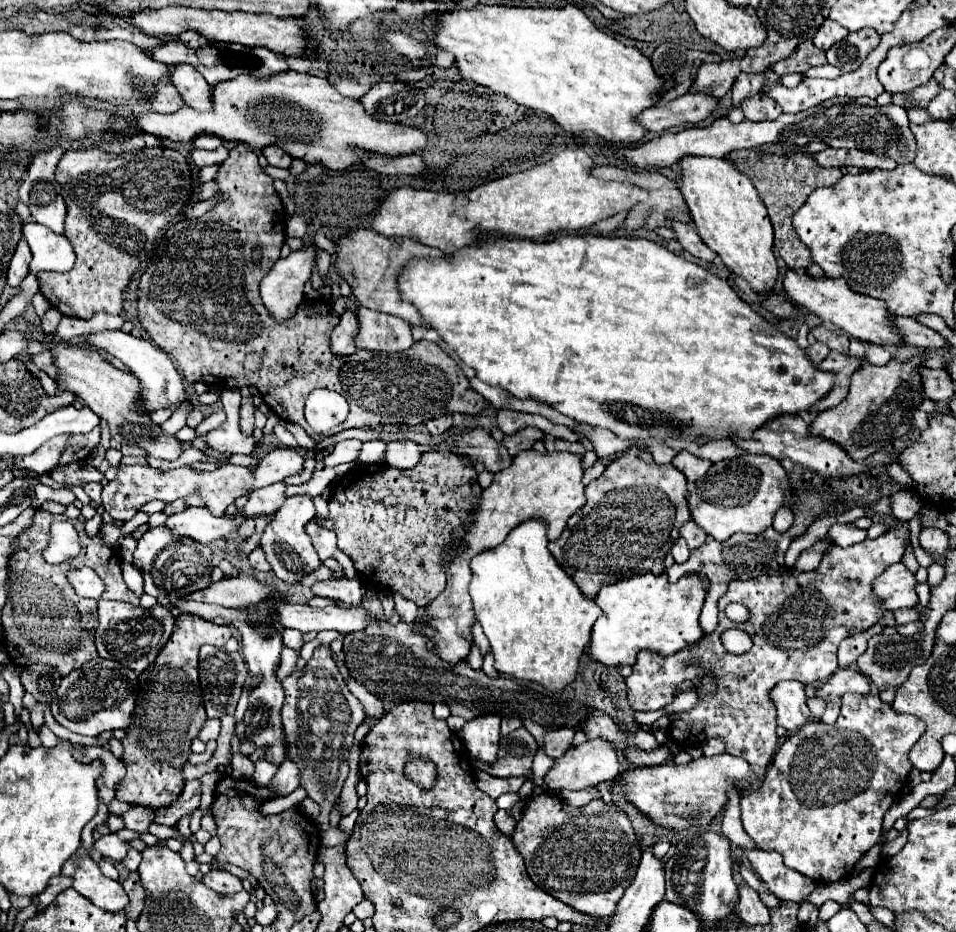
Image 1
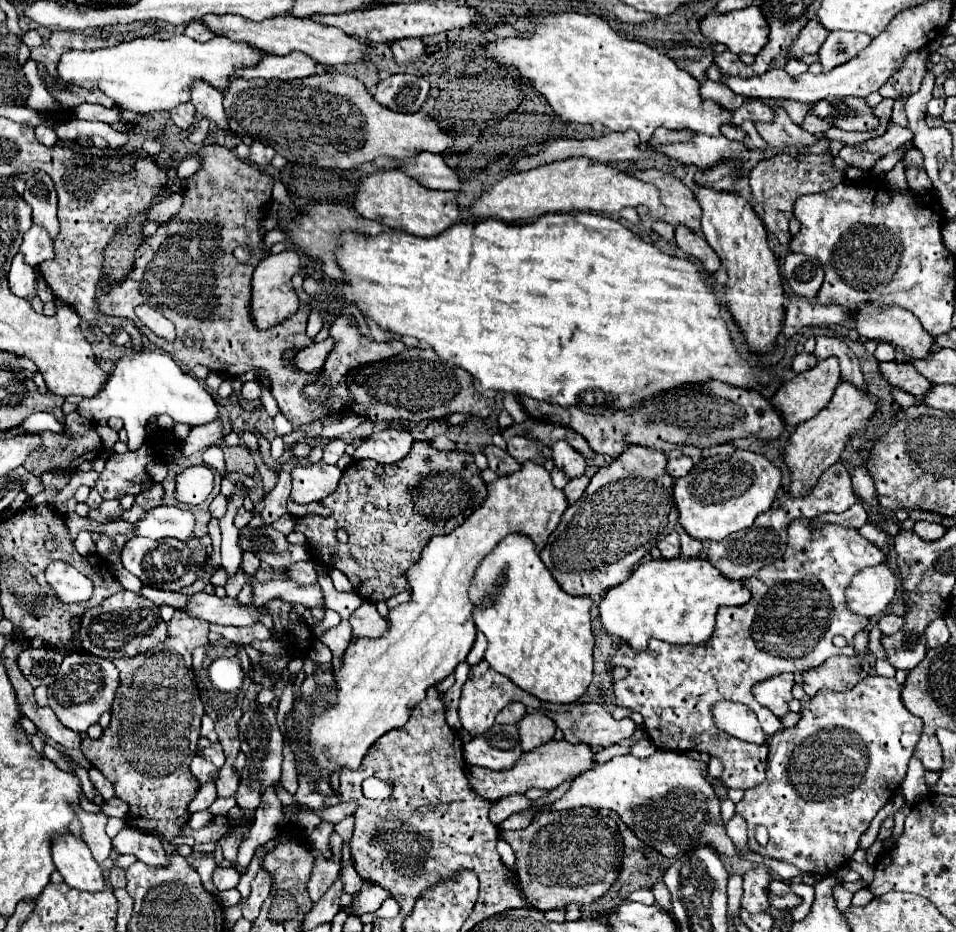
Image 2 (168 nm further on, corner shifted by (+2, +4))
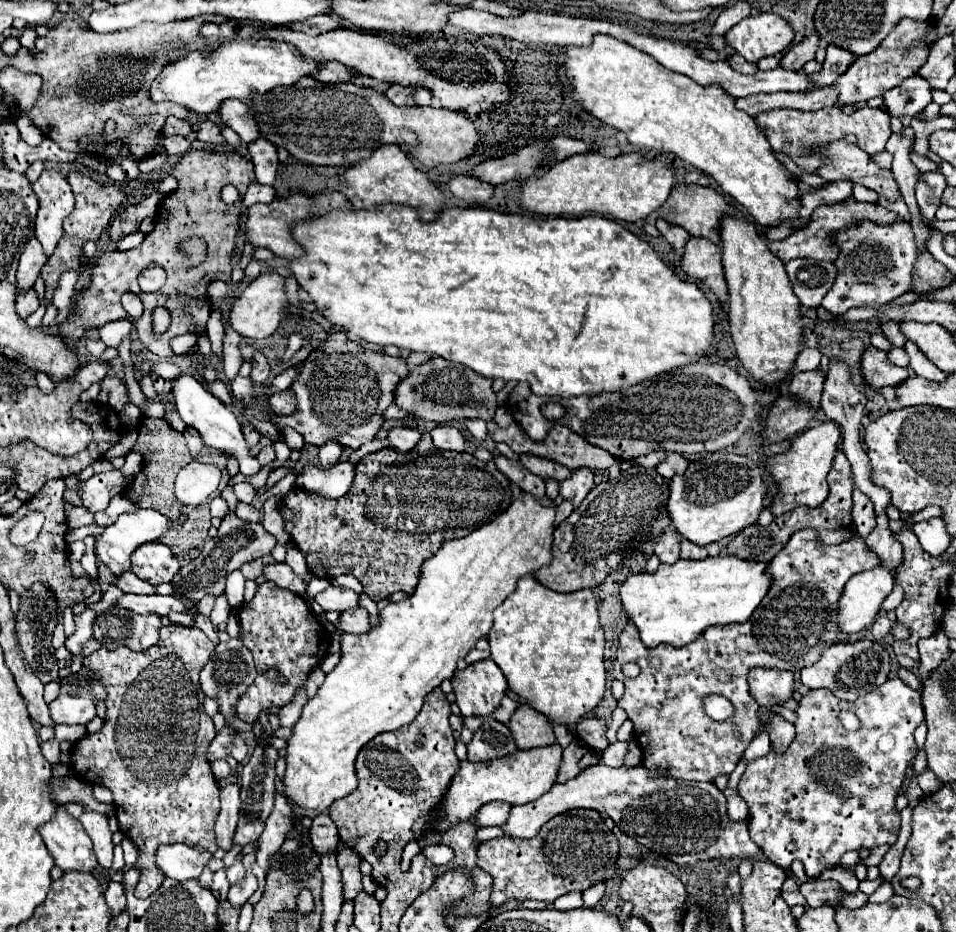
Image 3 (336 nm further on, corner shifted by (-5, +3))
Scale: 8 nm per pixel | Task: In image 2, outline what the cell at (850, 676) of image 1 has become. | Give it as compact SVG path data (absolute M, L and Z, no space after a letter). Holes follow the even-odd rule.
M835 656L829 658L823 666L803 672L803 690L811 698L823 688L843 692L851 690L865 676L869 676L869 668L863 664L861 656Z

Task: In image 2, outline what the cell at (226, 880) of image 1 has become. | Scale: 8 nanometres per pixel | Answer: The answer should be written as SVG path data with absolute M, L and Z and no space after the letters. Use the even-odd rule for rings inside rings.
M217 866L213 870L213 884L217 886L217 890L235 888L237 882L239 882L239 872L235 868L221 868L221 866Z

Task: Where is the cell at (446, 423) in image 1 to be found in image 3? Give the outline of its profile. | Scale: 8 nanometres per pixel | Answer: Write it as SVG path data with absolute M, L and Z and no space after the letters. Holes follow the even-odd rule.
M438 425L430 431L432 441L438 449L450 449L450 451L464 451L464 437L462 433L452 425Z

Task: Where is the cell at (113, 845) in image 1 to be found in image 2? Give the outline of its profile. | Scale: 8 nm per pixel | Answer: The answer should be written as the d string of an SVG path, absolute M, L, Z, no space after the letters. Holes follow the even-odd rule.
M135 828L121 830L113 838L113 850L117 854L133 854L137 860L149 866L167 864L167 852L163 850L163 844L153 834L143 834Z

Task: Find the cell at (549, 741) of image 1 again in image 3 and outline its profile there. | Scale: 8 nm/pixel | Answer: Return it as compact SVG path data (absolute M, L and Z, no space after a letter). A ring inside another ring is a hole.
M518 705L508 727L512 731L512 737L518 749L546 747L546 745L556 743L550 721L538 711L530 709L528 705Z

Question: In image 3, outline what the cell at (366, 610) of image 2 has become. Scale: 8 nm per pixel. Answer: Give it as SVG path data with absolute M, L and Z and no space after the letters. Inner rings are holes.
M362 607L354 609L354 611L342 611L340 619L334 627L344 633L366 633L366 631L370 631L368 619L370 619L368 611Z

